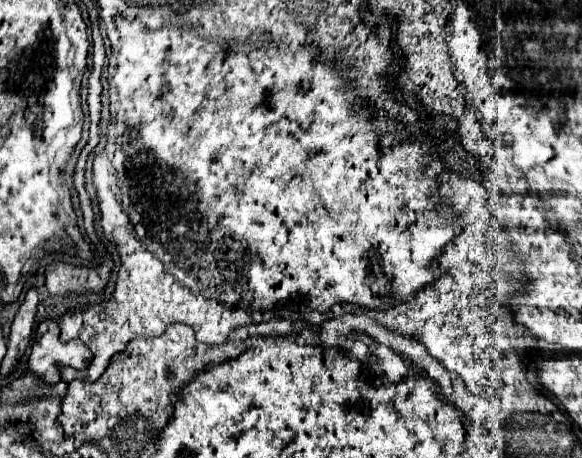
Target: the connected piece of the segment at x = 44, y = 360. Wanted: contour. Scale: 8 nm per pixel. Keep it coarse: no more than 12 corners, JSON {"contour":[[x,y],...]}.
{"contour":[[44,320],[28,370],[46,384],[60,382],[60,367],[84,370],[90,350],[78,339],[58,340]]}

